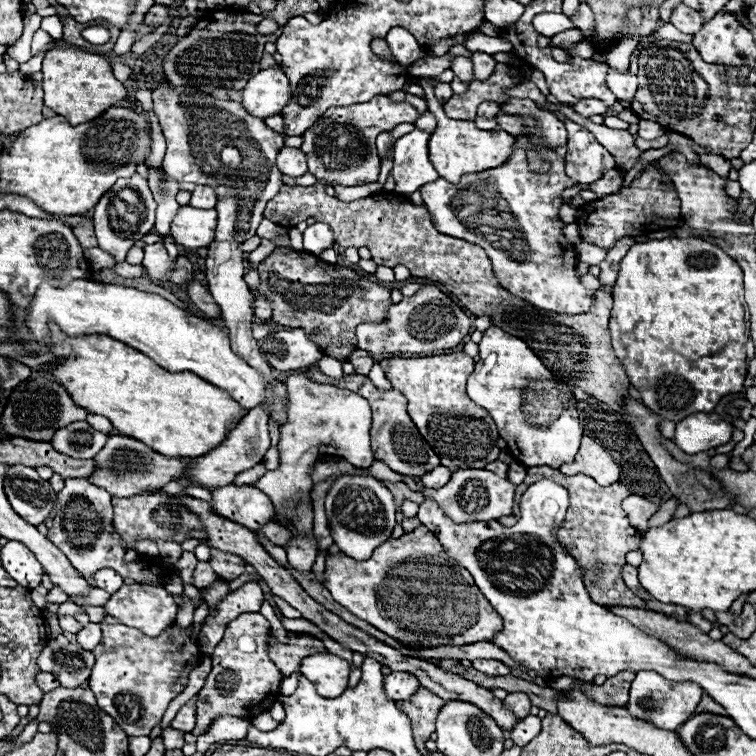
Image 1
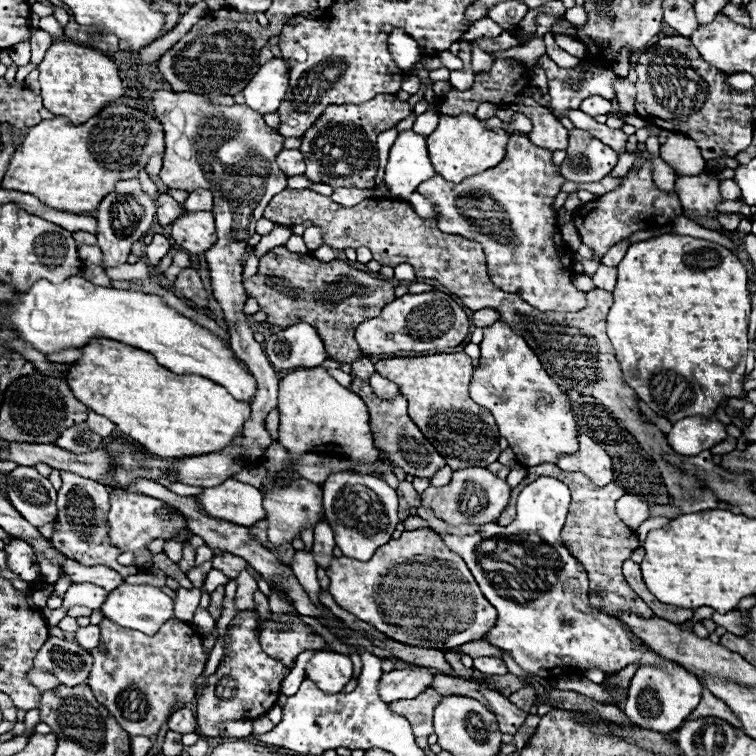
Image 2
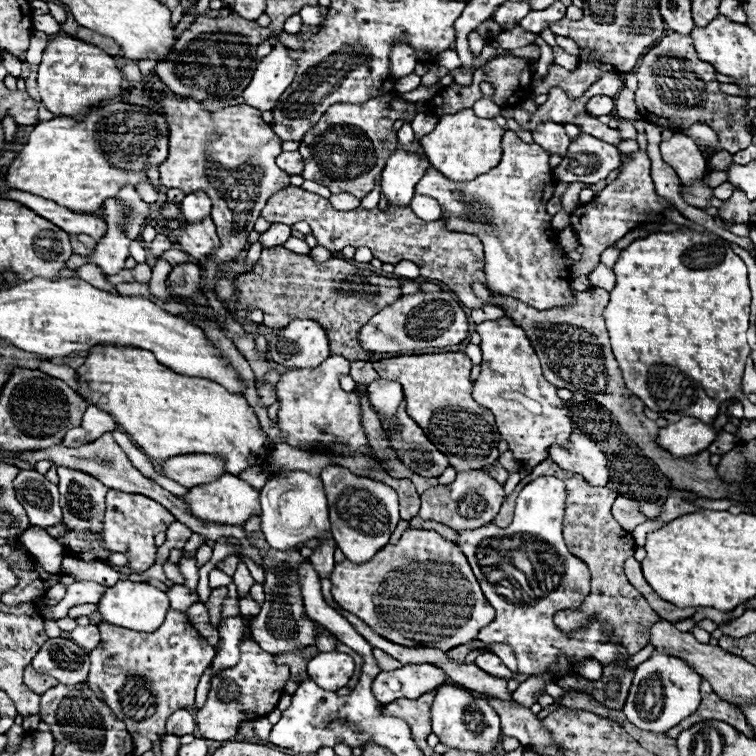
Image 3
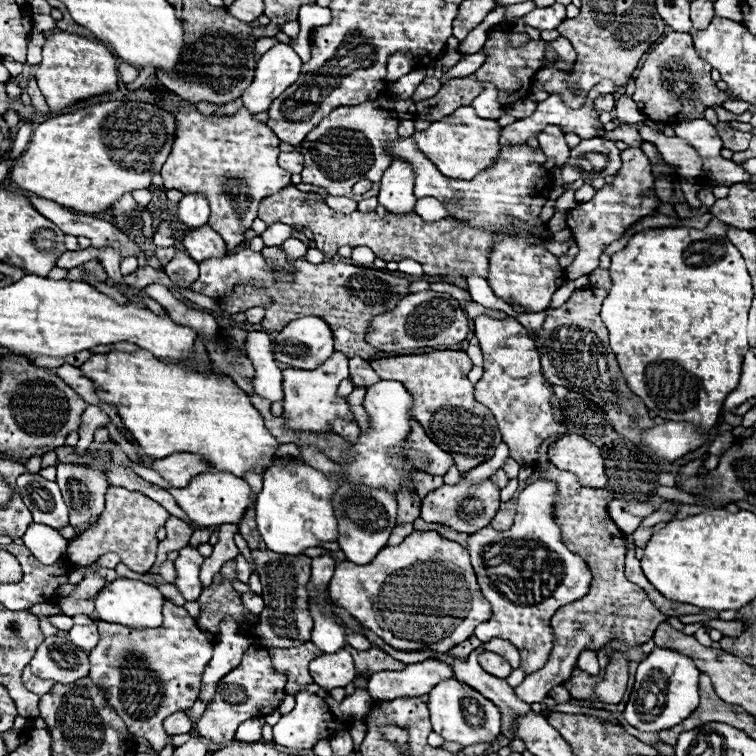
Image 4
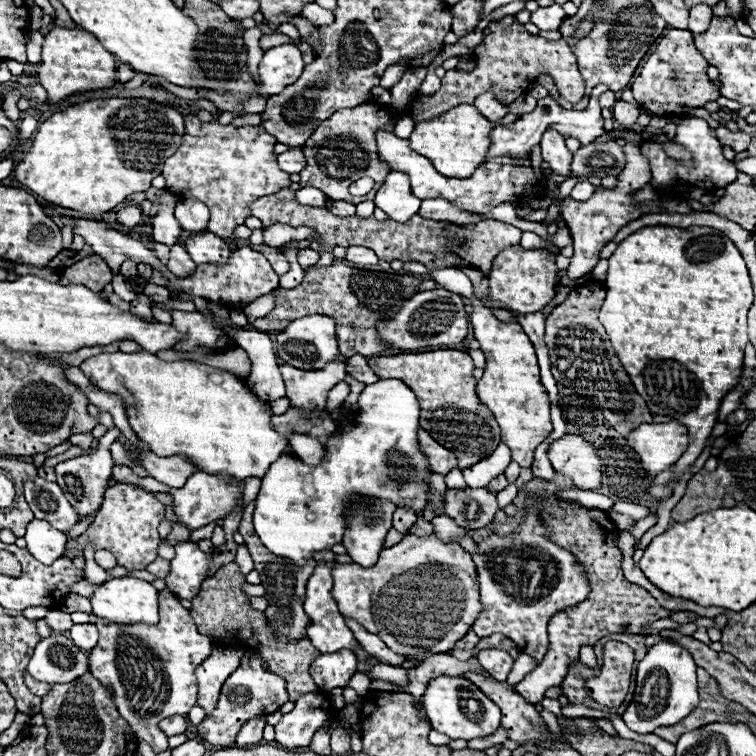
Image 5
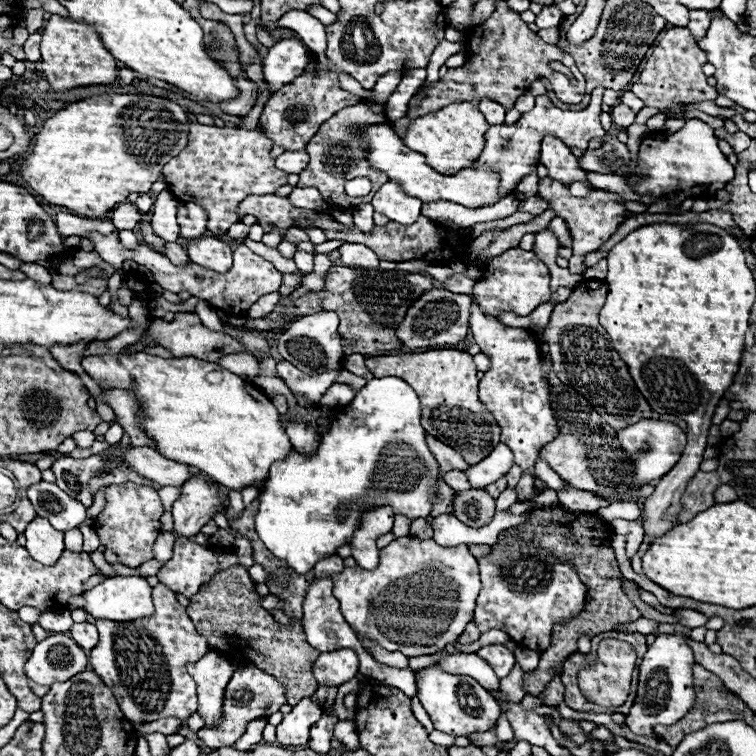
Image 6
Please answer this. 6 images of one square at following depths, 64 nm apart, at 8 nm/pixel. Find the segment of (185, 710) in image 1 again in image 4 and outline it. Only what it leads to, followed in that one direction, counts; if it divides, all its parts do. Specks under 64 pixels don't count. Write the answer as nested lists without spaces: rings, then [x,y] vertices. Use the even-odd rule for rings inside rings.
[[[176,712],[164,720],[164,730],[168,736],[186,734],[192,730],[192,720],[186,716],[186,712]]]

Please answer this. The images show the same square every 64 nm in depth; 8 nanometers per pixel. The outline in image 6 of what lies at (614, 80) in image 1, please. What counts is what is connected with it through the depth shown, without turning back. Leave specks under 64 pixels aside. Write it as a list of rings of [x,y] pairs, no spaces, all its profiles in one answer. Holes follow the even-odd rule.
[[[616,104],[612,110],[612,120],[620,128],[628,128],[630,124],[634,124],[634,118],[636,118],[636,114],[624,104]]]

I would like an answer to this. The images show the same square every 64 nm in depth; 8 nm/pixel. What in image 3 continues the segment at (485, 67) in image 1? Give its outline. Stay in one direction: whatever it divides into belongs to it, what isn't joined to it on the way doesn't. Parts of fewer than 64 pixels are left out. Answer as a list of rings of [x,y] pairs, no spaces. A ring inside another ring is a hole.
[[[472,32],[472,34],[468,36],[468,46],[470,46],[472,54],[478,56],[478,54],[482,52],[482,48],[486,46],[486,38],[482,38],[478,32]]]

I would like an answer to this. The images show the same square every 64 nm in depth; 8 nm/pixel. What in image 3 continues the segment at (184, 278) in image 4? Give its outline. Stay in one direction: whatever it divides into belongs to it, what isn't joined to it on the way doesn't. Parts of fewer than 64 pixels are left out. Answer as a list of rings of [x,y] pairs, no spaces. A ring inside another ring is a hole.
[[[192,262],[176,264],[168,274],[168,282],[174,296],[190,298],[192,294],[198,294],[198,280],[200,280],[200,268],[198,264]]]

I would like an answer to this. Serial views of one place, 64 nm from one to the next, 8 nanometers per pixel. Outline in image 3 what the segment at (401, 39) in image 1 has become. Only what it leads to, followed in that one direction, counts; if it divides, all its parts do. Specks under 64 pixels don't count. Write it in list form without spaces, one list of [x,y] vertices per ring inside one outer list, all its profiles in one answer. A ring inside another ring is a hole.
[[[396,44],[394,46],[394,52],[390,52],[390,70],[396,78],[402,78],[406,74],[412,74],[414,72],[414,66],[416,66],[416,54],[414,50],[408,46],[408,44]]]

